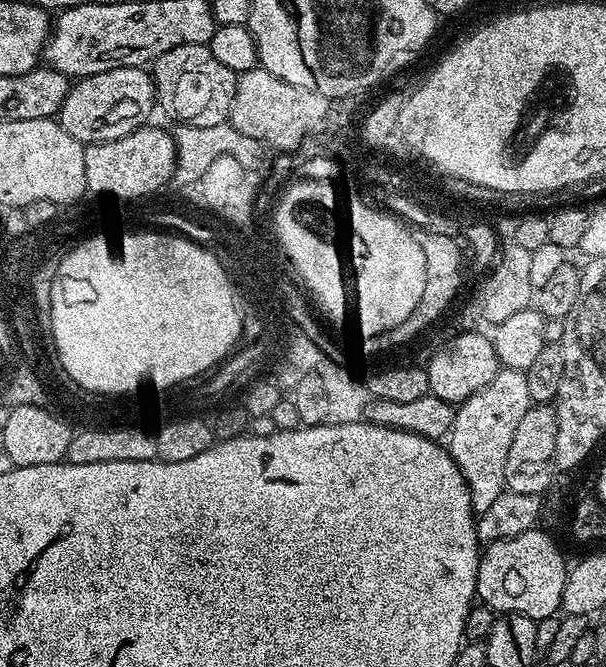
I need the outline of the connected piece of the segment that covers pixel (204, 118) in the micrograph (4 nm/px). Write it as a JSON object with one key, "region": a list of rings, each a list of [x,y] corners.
{"region":[[[183,44],[166,50],[154,61],[154,79],[159,95],[172,107],[177,121],[194,127],[229,123],[234,112],[237,73],[219,60],[206,44]]]}

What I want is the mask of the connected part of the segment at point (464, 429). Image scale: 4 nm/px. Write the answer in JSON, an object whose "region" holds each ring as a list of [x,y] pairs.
{"region":[[[501,367],[490,382],[460,401],[456,408],[446,447],[464,476],[473,513],[485,512],[506,491],[506,454],[510,454],[514,430],[518,430],[518,422],[522,422],[522,414],[529,407],[527,375],[519,368]]]}

